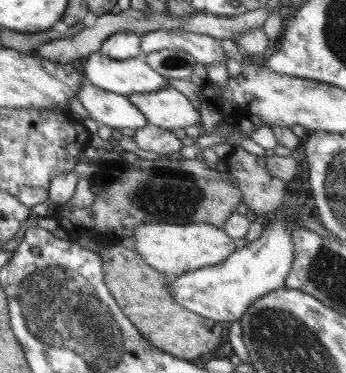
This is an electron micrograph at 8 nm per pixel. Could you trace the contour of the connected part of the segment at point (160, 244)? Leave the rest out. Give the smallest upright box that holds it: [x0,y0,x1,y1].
[134,223,238,276]

